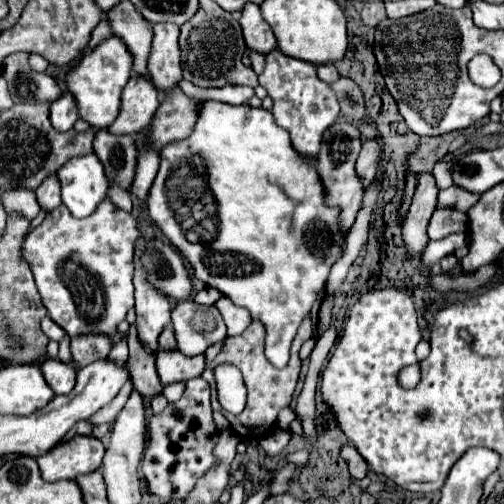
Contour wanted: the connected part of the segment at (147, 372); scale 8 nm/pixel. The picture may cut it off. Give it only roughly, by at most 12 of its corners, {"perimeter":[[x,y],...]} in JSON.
{"perimeter":[[127,333],[129,371],[135,389],[153,397],[161,393],[155,353]]}

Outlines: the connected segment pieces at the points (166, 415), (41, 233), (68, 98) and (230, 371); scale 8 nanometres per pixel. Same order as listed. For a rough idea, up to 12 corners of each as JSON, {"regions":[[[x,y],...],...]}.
{"regions":[[[191,379],[149,419],[141,471],[185,501],[217,465],[209,385]],[[49,211],[21,245],[69,337],[135,305],[133,213]],[[71,93],[51,103],[57,131],[73,129],[77,103]],[[231,363],[215,367],[221,407],[239,415],[245,408],[241,371]]]}

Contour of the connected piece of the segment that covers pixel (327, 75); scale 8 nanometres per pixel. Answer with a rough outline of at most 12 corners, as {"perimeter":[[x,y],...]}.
{"perimeter":[[335,65],[317,67],[317,77],[331,85],[339,79]]}

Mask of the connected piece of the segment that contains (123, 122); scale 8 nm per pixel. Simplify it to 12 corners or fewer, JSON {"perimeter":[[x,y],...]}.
{"perimeter":[[133,73],[123,89],[115,135],[135,135],[151,125],[159,93]]}

